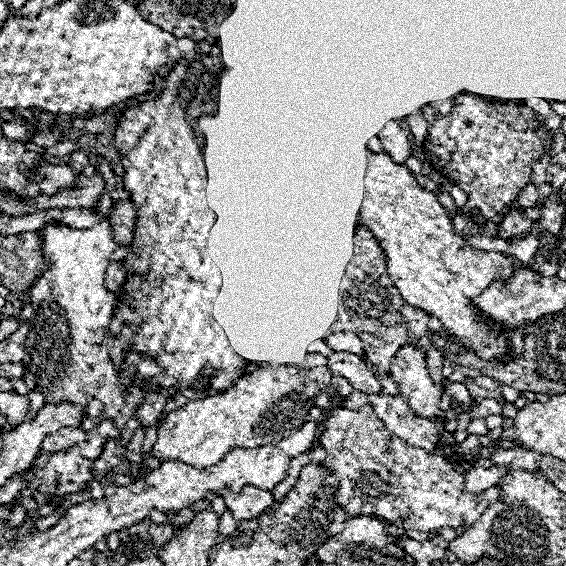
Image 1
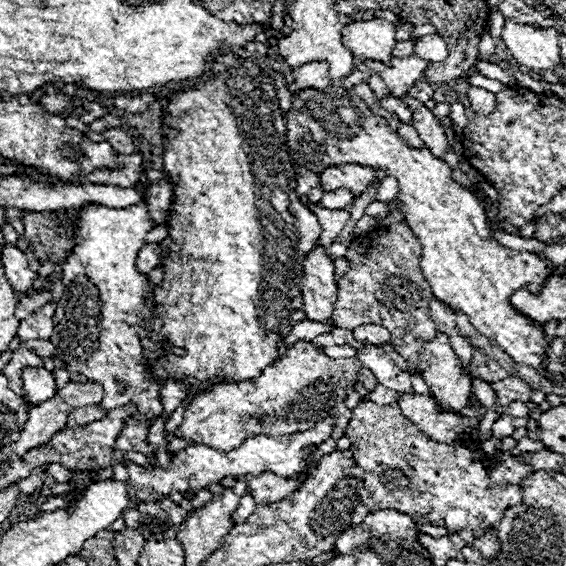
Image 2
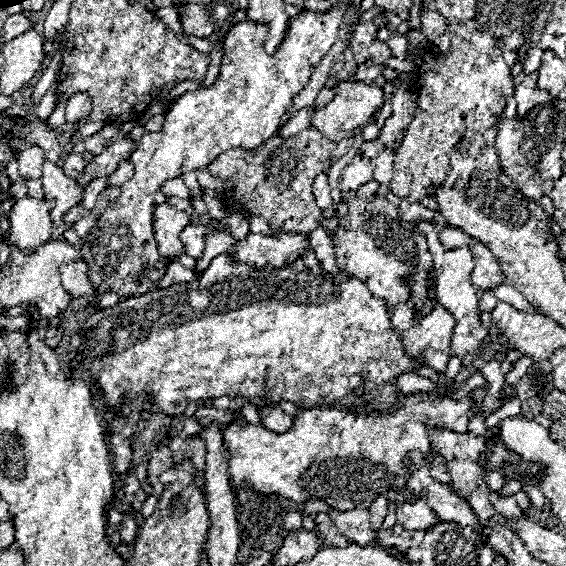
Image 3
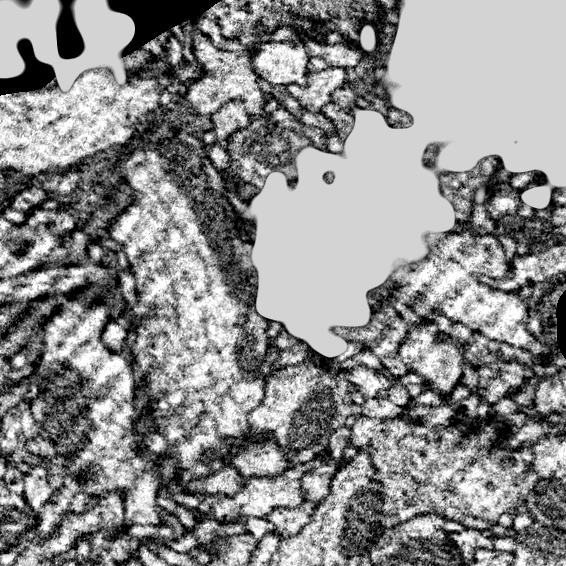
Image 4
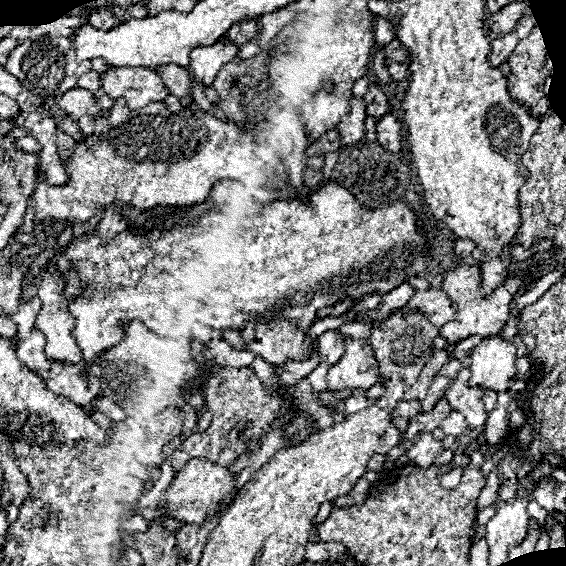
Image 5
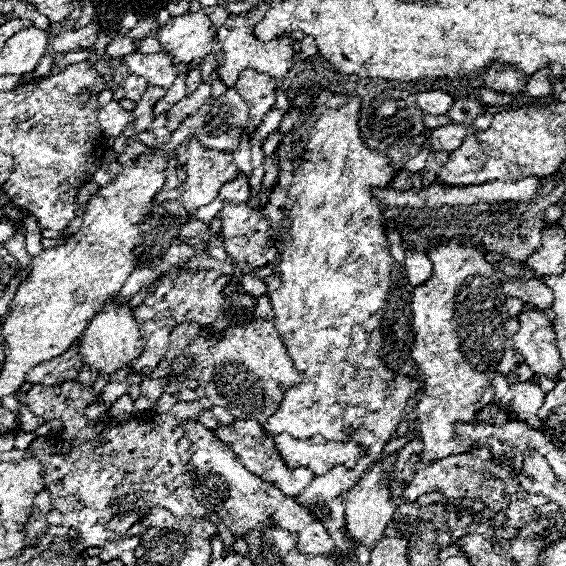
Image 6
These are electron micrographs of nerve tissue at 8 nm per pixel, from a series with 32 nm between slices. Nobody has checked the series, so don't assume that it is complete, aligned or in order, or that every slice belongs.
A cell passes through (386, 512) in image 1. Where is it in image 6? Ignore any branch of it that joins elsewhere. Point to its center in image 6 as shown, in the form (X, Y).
(100, 477)

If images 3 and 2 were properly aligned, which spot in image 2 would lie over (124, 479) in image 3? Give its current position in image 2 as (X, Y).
(107, 102)

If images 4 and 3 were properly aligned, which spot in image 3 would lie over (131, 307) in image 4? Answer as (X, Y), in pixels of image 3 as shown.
(252, 400)

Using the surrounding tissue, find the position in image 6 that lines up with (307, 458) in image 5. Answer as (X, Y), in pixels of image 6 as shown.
(127, 237)

